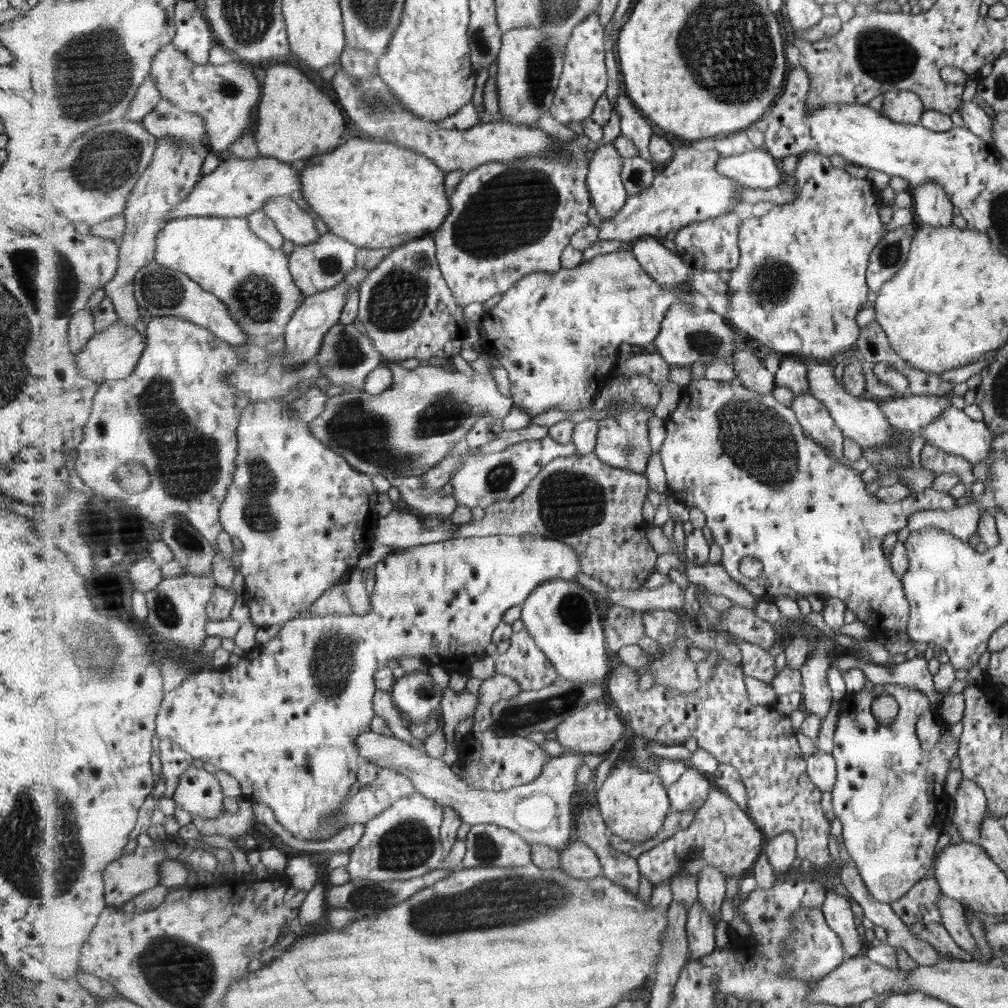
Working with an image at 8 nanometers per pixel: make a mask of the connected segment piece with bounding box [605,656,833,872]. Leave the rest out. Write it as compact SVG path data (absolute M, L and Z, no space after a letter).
M616 656L614 661L616 664L609 674L605 688L631 733L645 736L665 746L683 745L689 738L695 738L698 746L709 750L720 764L729 764L740 773L748 791L748 814L767 841L785 832L791 832L797 840L797 856L801 860L817 864L817 870L821 872L829 868L829 862L833 862L829 850L831 822L827 820L821 808L822 791L811 781L807 759L801 755L799 742L797 742L799 729L793 728L789 715L779 712L774 705L757 706L752 703L743 668L733 666L731 662L720 657L719 664L715 666L713 672L713 679L707 686L687 694L667 686L642 689L640 680L641 673L644 671L627 666L619 656Z

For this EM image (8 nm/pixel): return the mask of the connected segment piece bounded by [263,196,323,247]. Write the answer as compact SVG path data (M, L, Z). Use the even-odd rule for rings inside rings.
M273 196L269 198L263 206L263 211L267 213L269 218L273 219L279 232L289 241L295 244L295 247L309 246L321 238L323 234L319 233L319 229L316 227L316 219L311 216L311 212L303 210L293 198L289 196Z

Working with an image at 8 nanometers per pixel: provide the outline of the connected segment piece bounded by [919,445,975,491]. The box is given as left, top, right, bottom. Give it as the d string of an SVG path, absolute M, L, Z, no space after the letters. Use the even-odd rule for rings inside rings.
M924 445L920 451L919 462L925 470L934 475L949 473L959 476L960 483L971 491L972 482L975 482L971 474L973 465L959 455L943 452L935 446Z

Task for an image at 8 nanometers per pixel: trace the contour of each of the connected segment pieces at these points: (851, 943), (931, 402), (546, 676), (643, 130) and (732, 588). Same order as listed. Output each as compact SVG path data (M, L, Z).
M829 890L821 910L831 928L843 940L847 957L863 955L867 944L861 943L861 936L859 936L857 924L855 924L855 914L851 910L851 902L845 896Z
M906 393L904 395L897 395L894 398L889 398L880 401L881 411L887 415L887 422L899 432L908 431L913 435L918 434L927 428L931 422L937 419L937 416L949 408L949 400L943 398L943 395L911 395Z
M526 628L514 632L510 647L495 659L497 674L518 680L524 691L541 690L559 677L553 662Z
M619 93L615 108L620 116L620 134L630 138L637 144L639 150L639 157L654 161L650 151L650 140L652 138L653 126L648 118L633 106L633 100L627 96L627 93Z
M682 562L683 571L688 575L689 581L695 585L702 584L710 594L725 596L732 603L743 608L757 608L759 597L749 592L743 585L737 583L721 564L699 565L695 562Z

